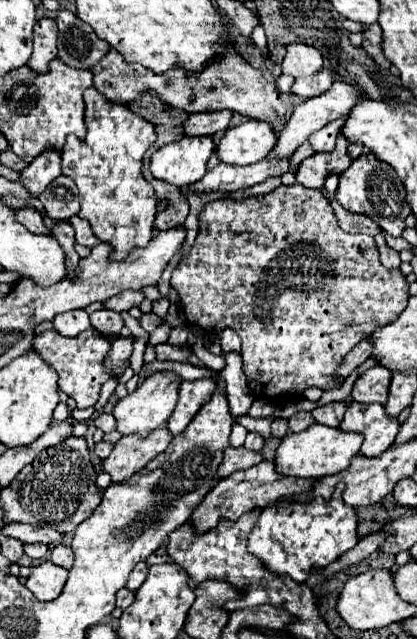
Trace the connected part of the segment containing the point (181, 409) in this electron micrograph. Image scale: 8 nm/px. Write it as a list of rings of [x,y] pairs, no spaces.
[[[201,378],[201,380],[183,380],[179,388],[179,402],[173,410],[167,428],[173,432],[173,436],[181,434],[187,424],[193,420],[193,416],[201,410],[203,404],[211,400],[211,394],[217,390],[217,384],[213,378]]]

